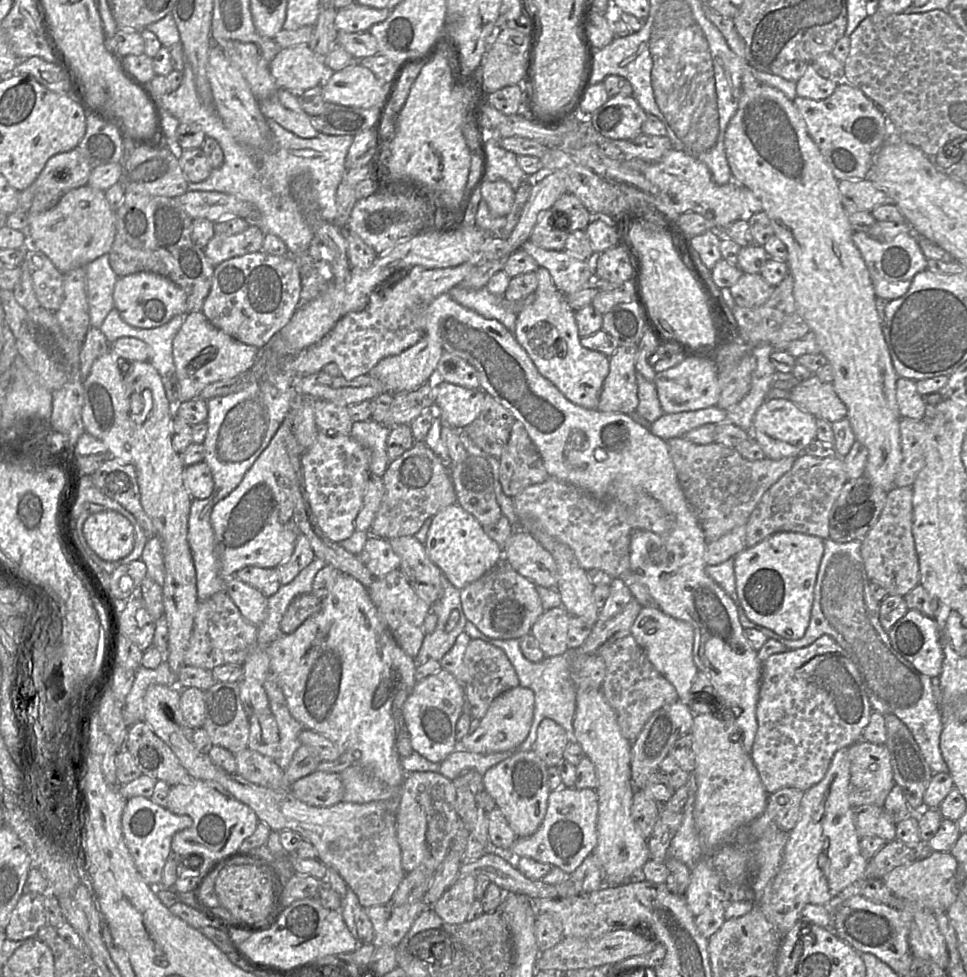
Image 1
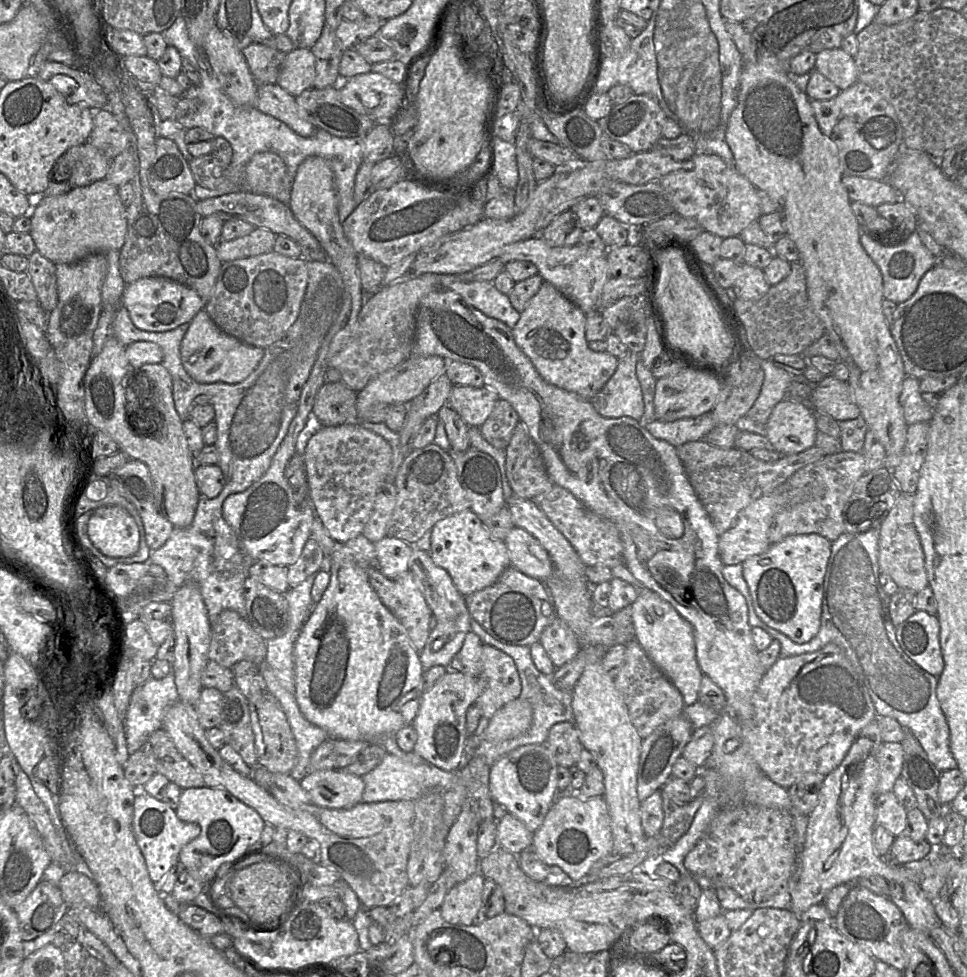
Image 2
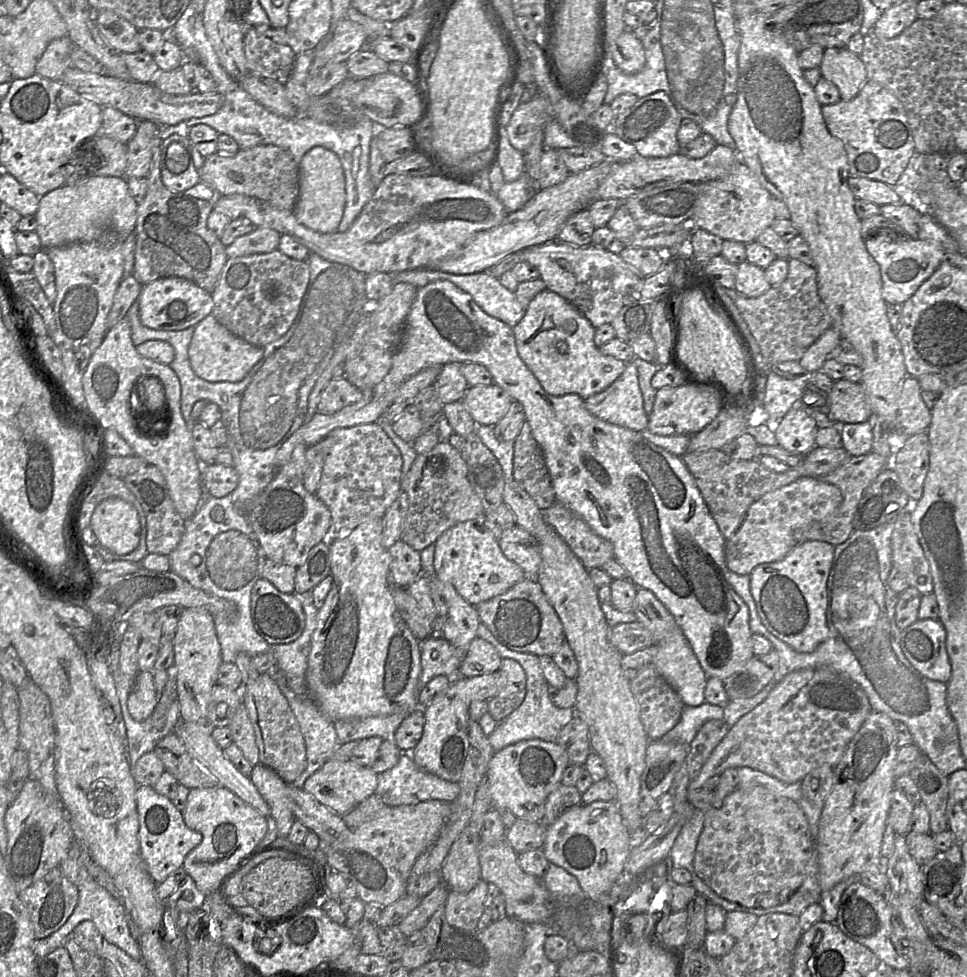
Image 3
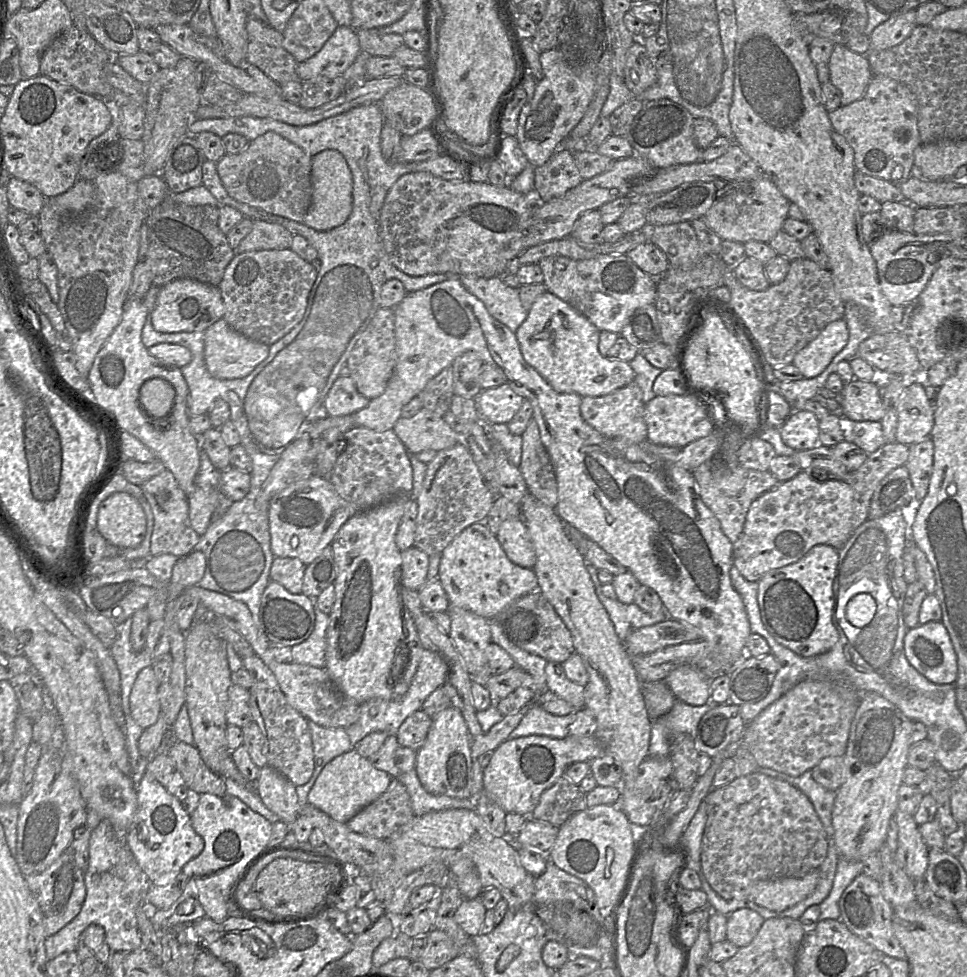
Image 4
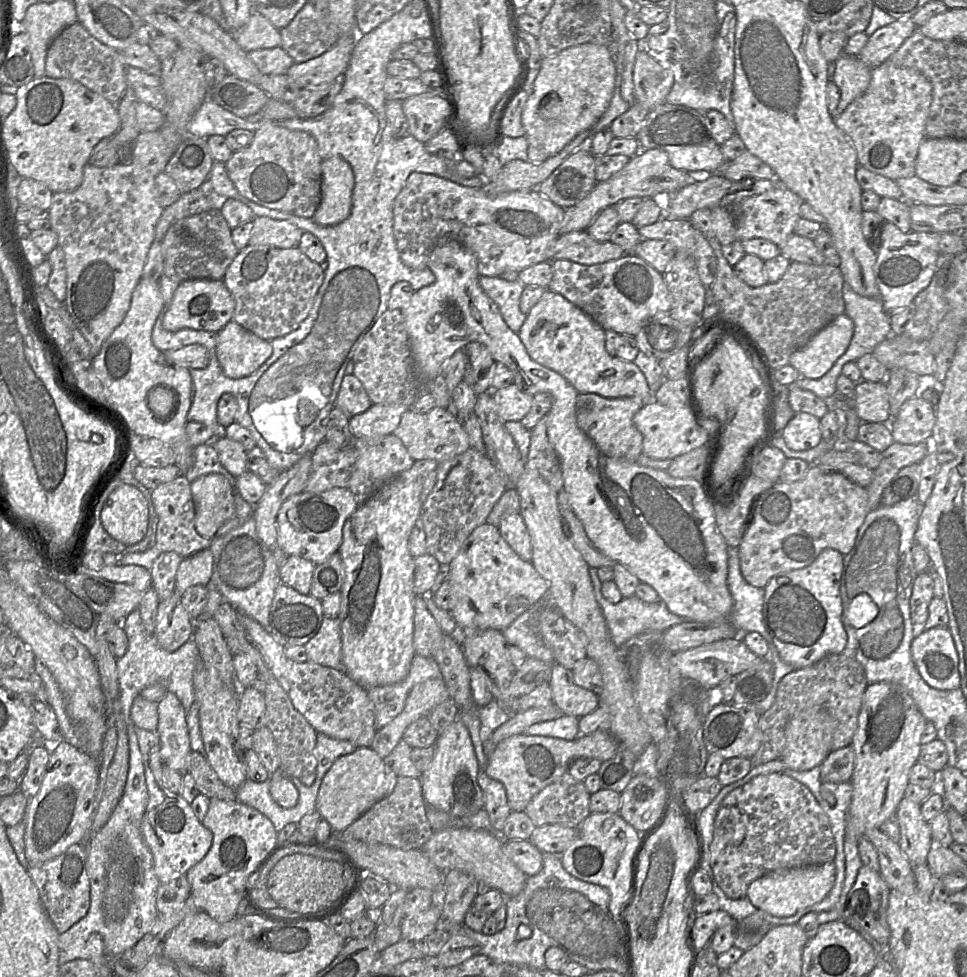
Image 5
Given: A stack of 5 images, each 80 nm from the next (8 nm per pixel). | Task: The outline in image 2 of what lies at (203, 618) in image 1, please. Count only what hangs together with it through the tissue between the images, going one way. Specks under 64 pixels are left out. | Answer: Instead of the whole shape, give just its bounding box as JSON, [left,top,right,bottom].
[210,610,266,668]

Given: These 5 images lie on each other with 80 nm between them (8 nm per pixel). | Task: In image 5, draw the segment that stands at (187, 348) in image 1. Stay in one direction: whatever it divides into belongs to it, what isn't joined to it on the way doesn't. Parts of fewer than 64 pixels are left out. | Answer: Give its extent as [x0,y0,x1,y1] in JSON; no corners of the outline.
[216,321,272,379]

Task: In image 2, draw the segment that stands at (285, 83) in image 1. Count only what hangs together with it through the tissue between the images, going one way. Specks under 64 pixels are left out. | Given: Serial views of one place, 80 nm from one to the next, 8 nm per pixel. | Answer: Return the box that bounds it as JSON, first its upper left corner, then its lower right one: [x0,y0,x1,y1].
[277,48,316,96]

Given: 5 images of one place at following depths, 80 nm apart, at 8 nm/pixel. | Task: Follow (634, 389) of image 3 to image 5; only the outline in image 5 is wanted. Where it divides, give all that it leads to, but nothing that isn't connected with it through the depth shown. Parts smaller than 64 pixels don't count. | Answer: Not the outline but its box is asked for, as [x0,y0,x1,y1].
[576,393,643,462]

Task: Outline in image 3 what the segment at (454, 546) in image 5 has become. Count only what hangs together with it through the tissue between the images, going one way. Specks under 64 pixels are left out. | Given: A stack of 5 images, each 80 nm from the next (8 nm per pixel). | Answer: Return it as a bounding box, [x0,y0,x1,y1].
[400,442,485,551]

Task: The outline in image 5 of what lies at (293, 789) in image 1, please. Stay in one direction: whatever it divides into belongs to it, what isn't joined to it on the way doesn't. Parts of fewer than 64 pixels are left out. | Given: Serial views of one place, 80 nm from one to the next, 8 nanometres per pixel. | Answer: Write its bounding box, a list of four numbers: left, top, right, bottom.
[316,747,397,833]

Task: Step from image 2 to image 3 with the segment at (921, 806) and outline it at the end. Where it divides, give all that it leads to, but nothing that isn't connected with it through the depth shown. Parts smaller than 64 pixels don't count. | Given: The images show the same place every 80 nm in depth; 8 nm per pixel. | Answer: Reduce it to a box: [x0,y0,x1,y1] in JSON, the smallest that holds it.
[908,753,948,833]

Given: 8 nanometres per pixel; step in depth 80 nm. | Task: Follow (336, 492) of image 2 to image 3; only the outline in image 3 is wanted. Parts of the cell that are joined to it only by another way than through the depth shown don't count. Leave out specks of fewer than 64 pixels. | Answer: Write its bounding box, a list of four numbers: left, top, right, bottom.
[315,422,401,541]

